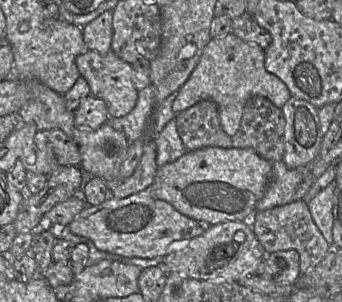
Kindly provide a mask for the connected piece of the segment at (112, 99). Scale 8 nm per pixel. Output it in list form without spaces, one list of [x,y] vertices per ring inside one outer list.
[[[87,50],[78,55],[75,62],[80,76],[87,81],[91,94],[105,101],[110,118],[124,117],[135,108],[139,91],[133,83],[131,64],[120,59],[112,51],[106,55],[100,55],[93,50]]]

